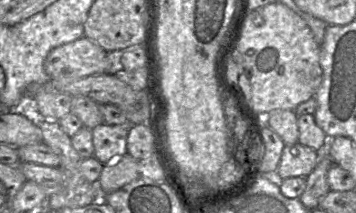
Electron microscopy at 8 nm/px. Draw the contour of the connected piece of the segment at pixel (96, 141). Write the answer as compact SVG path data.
M101 124L91 131L94 146L93 157L103 165L111 164L118 157L127 154L129 126Z

